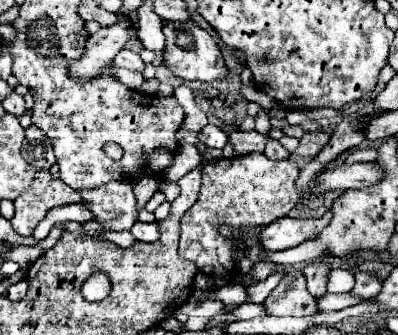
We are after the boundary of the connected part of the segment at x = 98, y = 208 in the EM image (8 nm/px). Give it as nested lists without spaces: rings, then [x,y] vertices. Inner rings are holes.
[[[111,181],[99,189],[79,193],[87,207],[95,213],[95,221],[111,231],[127,231],[137,221],[135,197],[127,181]]]

